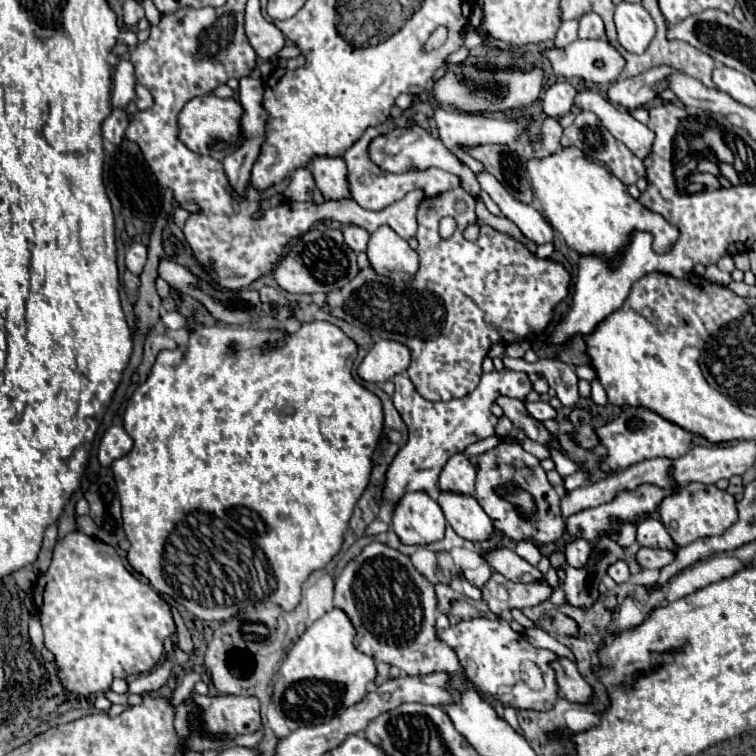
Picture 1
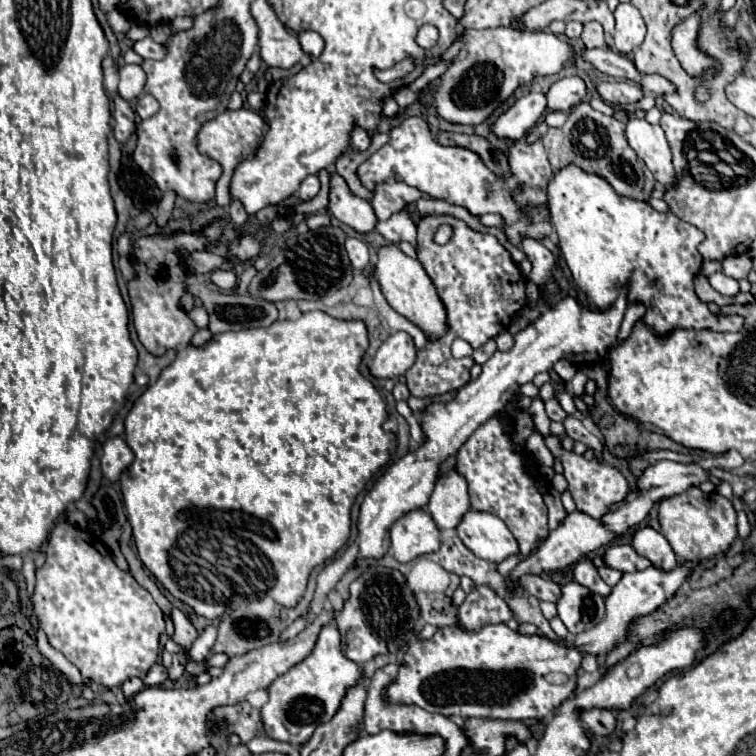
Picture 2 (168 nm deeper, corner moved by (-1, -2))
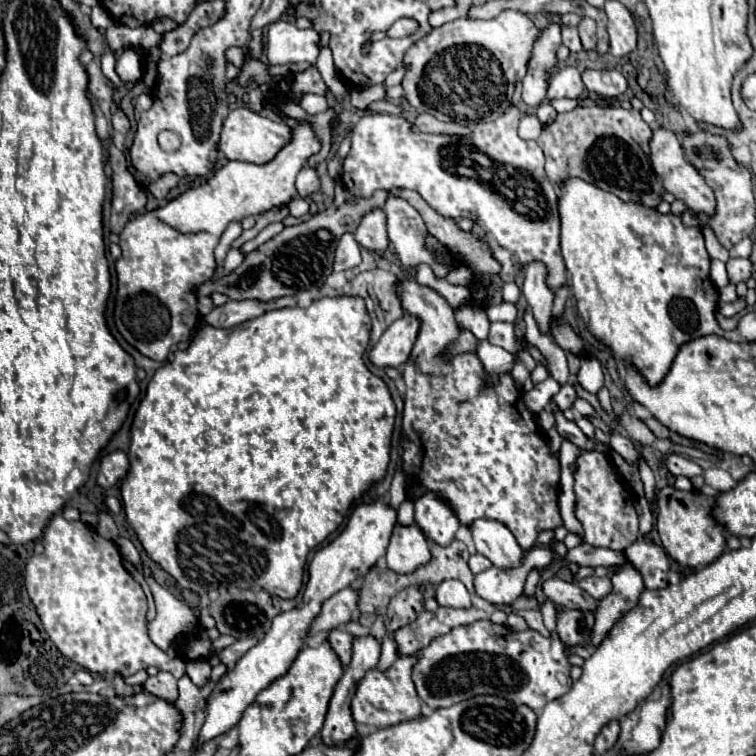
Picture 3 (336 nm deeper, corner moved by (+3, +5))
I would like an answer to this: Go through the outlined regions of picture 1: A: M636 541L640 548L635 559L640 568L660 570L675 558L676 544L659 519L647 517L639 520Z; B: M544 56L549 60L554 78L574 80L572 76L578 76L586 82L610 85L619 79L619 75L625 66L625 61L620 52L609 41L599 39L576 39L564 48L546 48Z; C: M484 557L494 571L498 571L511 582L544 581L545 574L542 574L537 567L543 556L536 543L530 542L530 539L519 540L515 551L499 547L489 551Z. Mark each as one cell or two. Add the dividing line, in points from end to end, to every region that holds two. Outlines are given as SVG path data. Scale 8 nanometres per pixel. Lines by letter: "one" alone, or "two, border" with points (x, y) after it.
A: two, border (640, 547), (663, 548), (674, 551)
B: one
C: two, border (514, 551), (530, 564), (536, 566)

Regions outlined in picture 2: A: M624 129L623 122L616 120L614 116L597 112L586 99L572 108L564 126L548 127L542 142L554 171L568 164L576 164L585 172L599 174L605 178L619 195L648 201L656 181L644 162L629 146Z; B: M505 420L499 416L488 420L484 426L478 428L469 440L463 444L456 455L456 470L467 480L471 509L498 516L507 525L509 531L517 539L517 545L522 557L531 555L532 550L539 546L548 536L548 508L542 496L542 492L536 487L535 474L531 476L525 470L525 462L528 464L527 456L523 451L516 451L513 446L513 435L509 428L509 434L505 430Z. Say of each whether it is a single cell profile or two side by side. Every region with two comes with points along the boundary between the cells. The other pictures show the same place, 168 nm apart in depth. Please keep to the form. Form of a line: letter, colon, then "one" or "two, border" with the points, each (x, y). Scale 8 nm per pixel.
A: one
B: one

